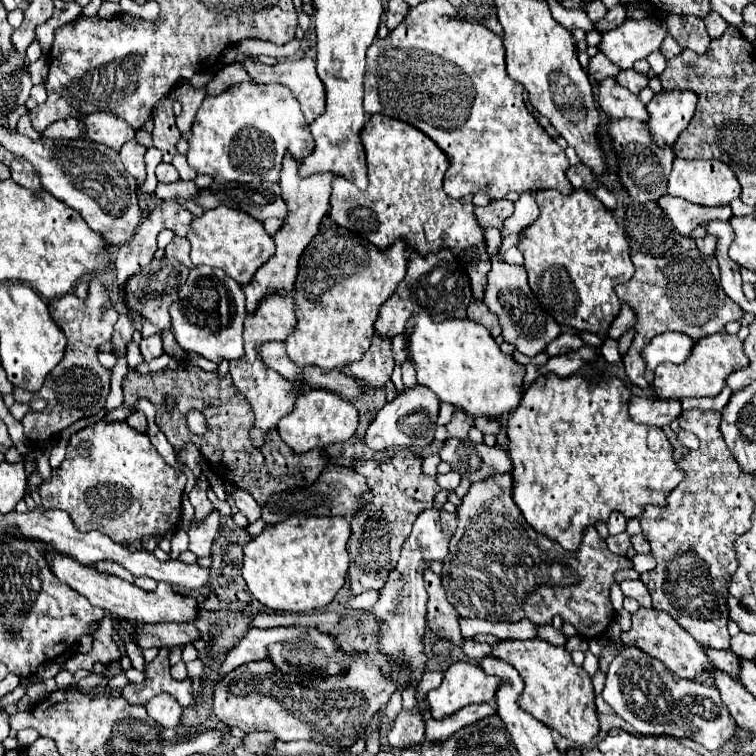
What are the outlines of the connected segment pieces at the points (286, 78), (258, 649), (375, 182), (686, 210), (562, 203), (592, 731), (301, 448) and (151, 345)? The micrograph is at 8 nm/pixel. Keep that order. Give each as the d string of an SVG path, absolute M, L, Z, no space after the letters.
M310 57L292 59L292 61L282 59L276 65L264 65L258 59L242 59L240 63L248 71L254 83L286 85L300 101L302 113L308 123L312 123L320 113L324 113L324 105L326 105L324 85Z
M278 627L278 629L250 629L238 647L230 649L220 659L220 677L228 675L240 665L246 665L250 661L262 661L268 657L268 645L276 641L294 641L294 637L300 637L298 627Z
M372 115L368 119L366 127L362 129L362 143L366 149L370 185L366 191L360 191L350 181L336 177L332 181L332 197L330 197L332 221L356 235L366 237L380 251L388 249L398 239L402 239L410 249L418 251L420 255L438 253L440 249L450 249L452 253L456 253L456 259L466 269L474 299L480 301L484 295L490 257L486 253L484 231L474 217L472 201L470 199L452 201L450 197L446 197L446 193L442 189L442 179L444 179L444 173L448 167L448 157L444 157L440 147L430 137L424 137L424 133L420 133L416 127L402 123L398 119L388 119L386 115Z
M662 195L656 203L668 215L674 229L680 235L686 235L686 237L702 221L712 221L712 219L728 221L732 217L732 209L728 205L726 207L722 205L722 207L716 207L716 209L704 209L702 205L694 205L690 201L684 201L684 199L672 197L672 195Z
M538 191L536 203L540 207L540 217L536 219L536 223L522 231L522 241L518 243L518 249L524 255L524 267L528 271L532 293L562 327L606 335L610 323L620 313L620 299L614 287L618 283L630 281L630 277L634 275L634 265L630 261L630 249L624 231L618 227L612 213L588 191L574 191L568 197L556 191Z
M528 639L528 641L498 641L492 645L492 655L510 663L524 681L524 691L518 697L518 705L532 713L546 727L558 731L572 743L590 743L598 731L598 717L594 705L594 691L588 673L572 663L570 653L564 647L556 647L544 639Z
M310 389L304 397L296 399L292 413L282 417L282 421L278 423L278 433L294 453L306 453L312 449L324 449L332 443L348 441L350 437L354 437L356 427L358 427L358 411L350 401L336 397L336 393Z
M152 335L152 337L146 337L140 341L140 353L144 357L144 361L152 361L156 357L160 357L164 351L162 351L162 339L160 335Z

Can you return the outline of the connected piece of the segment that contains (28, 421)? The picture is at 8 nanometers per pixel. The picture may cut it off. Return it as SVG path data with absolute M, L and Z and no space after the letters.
M92 277L86 299L78 299L74 295L60 297L50 305L50 315L54 317L56 325L60 325L60 329L68 337L64 359L60 361L60 365L56 365L56 369L52 369L52 373L48 373L48 381L44 381L40 393L24 393L22 389L14 389L16 403L30 403L34 397L42 397L48 401L48 409L44 413L28 411L20 421L24 425L24 435L32 443L48 441L54 433L86 417L92 411L92 405L98 401L100 401L100 411L102 411L106 395L110 391L112 371L100 365L98 353L100 353L100 345L104 345L112 337L118 311L114 309L104 283L98 277Z

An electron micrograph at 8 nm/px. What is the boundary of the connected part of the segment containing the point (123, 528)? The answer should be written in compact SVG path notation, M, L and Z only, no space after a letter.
M98 421L94 425L76 431L70 437L66 459L58 469L52 471L50 479L40 485L40 497L44 509L66 511L78 531L86 533L96 529L108 535L112 541L122 543L124 539L138 541L148 535L162 537L170 531L178 531L184 485L186 485L186 475L164 463L164 459L152 447L148 435L138 433L124 421L114 421L114 423Z

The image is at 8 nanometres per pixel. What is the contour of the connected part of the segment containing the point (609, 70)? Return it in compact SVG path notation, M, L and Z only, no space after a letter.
M596 53L590 63L588 63L588 75L594 77L596 81L604 81L606 77L616 77L620 69L616 69L616 65L612 65L608 61L608 57L604 57L604 53Z

